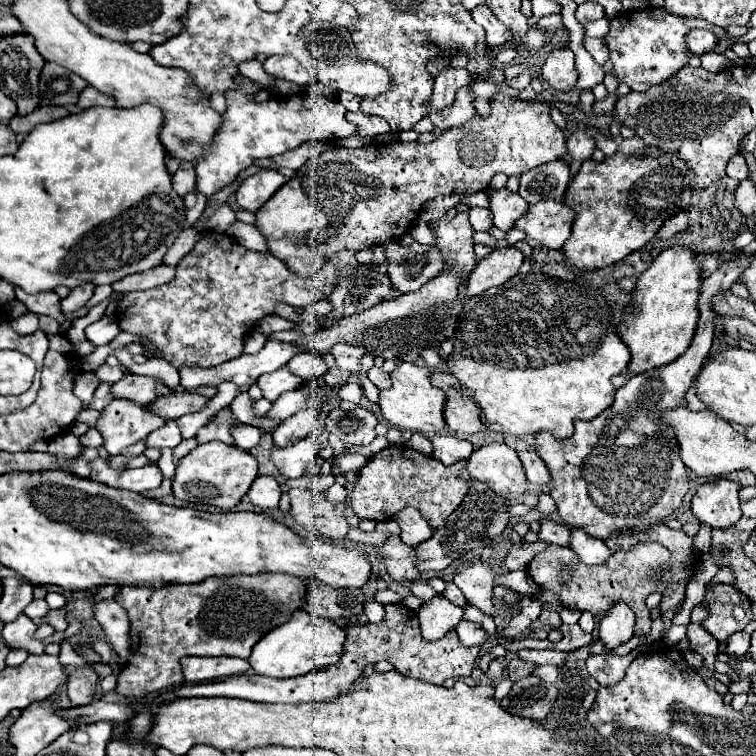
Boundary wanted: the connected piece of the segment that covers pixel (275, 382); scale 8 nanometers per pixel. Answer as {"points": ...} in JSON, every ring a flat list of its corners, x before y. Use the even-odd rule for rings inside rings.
{"points":[[281,367,281,369,277,369,277,371,273,371,273,373,267,373,267,375,261,375,261,377,257,379,257,385,259,385,261,391,263,391,263,397,269,399,271,403,273,403,281,393,291,391,291,389,295,389,295,387,301,387,303,383,305,383,305,381,299,379,299,377,295,377,287,367]]}

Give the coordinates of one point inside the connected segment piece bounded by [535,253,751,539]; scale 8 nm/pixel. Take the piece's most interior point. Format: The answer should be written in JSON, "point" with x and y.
{"point":[621,472]}

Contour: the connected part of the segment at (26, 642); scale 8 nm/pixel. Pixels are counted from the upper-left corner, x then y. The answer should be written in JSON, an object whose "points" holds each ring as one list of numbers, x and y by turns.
{"points":[[21,613,11,623,5,623,3,637,11,649,27,649,29,653,41,655,45,645,43,645,43,641,35,639,35,631,37,631,37,625,25,613]]}

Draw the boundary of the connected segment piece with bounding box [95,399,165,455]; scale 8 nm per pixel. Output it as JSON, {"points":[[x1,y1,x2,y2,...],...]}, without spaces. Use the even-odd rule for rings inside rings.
{"points":[[127,399,111,401,97,421,97,431,103,435,103,447,109,455,119,455,125,447,147,439,149,433,163,427,165,419,151,415,145,407]]}

